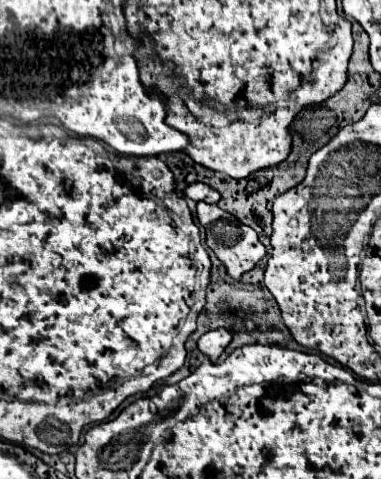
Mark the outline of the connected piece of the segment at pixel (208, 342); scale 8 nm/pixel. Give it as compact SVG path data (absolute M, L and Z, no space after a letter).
M216 328L206 332L200 340L198 340L198 350L210 358L210 362L218 362L222 350L228 346L228 342L232 340L232 332L226 328Z

